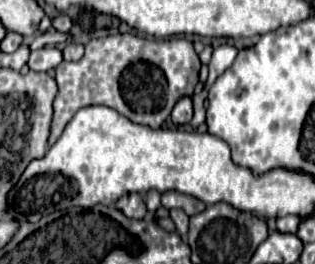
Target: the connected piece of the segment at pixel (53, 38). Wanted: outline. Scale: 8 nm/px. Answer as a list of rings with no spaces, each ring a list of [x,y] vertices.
[[[51,29],[51,31],[35,37],[35,41],[31,43],[31,49],[39,49],[39,47],[45,47],[45,45],[59,45],[59,43],[69,41],[69,39],[71,39],[69,33],[59,33],[59,31]]]

